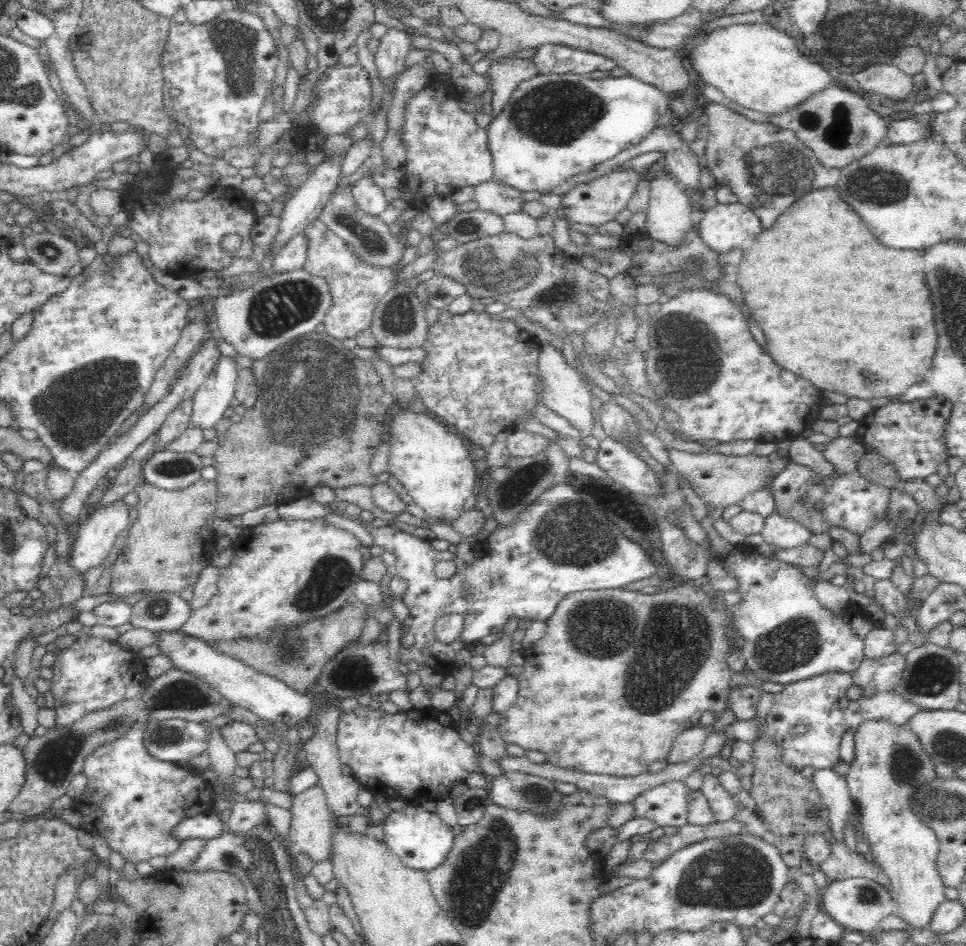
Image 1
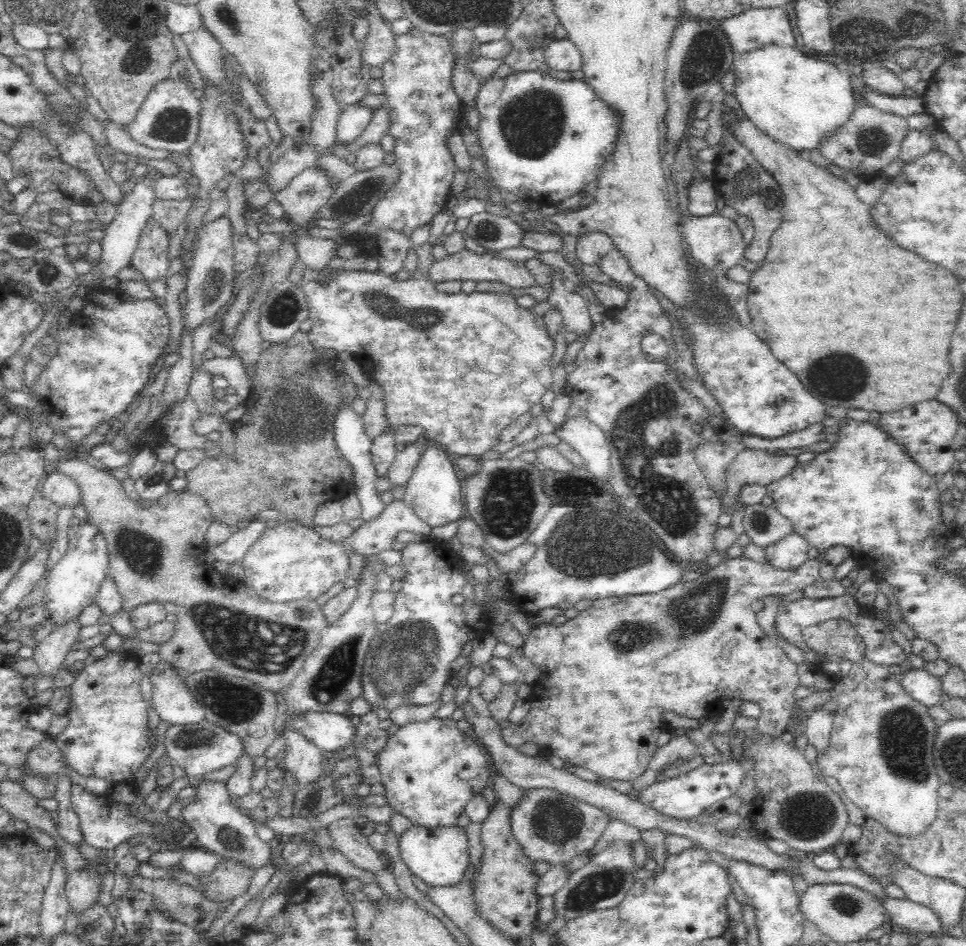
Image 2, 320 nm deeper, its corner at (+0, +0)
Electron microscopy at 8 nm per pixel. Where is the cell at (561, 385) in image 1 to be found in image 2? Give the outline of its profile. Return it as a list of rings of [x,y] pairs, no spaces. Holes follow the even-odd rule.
[[[583,415],[570,416],[560,425],[558,437],[586,461],[584,473],[607,485],[611,450],[604,430]]]

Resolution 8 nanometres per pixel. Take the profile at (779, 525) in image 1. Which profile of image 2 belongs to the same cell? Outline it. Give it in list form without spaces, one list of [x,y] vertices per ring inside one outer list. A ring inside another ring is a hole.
[[[792,530],[763,549],[768,563],[776,569],[788,570],[808,560],[809,548],[806,539]]]

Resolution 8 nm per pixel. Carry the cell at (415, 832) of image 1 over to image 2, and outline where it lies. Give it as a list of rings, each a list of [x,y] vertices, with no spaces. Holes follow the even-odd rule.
[[[413,824],[395,841],[404,865],[429,887],[454,886],[465,876],[470,864],[468,838],[464,828]]]

